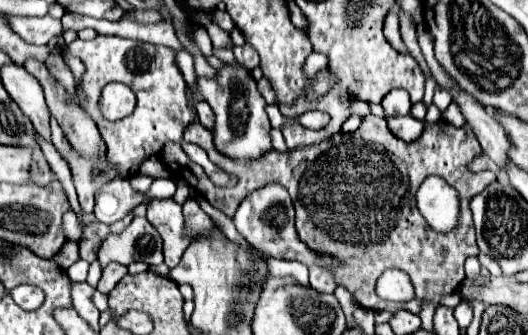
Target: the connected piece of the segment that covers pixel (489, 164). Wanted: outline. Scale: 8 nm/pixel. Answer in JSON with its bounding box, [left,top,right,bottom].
[470,154,500,174]

